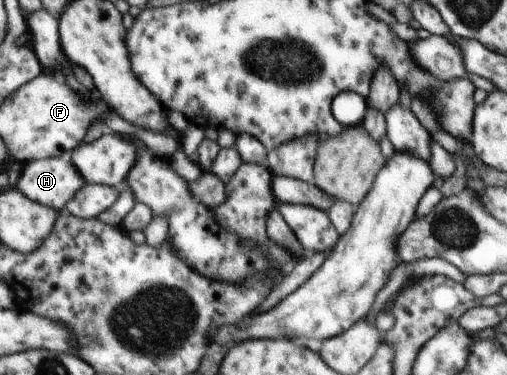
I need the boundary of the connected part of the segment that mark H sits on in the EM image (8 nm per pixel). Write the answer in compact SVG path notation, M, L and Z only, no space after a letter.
M73 152L59 157L40 159L26 165L18 189L43 205L65 212L69 202L88 184L74 162Z

